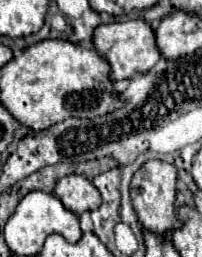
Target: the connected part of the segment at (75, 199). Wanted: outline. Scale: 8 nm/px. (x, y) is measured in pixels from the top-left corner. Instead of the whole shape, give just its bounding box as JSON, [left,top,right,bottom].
[54,175,102,213]

